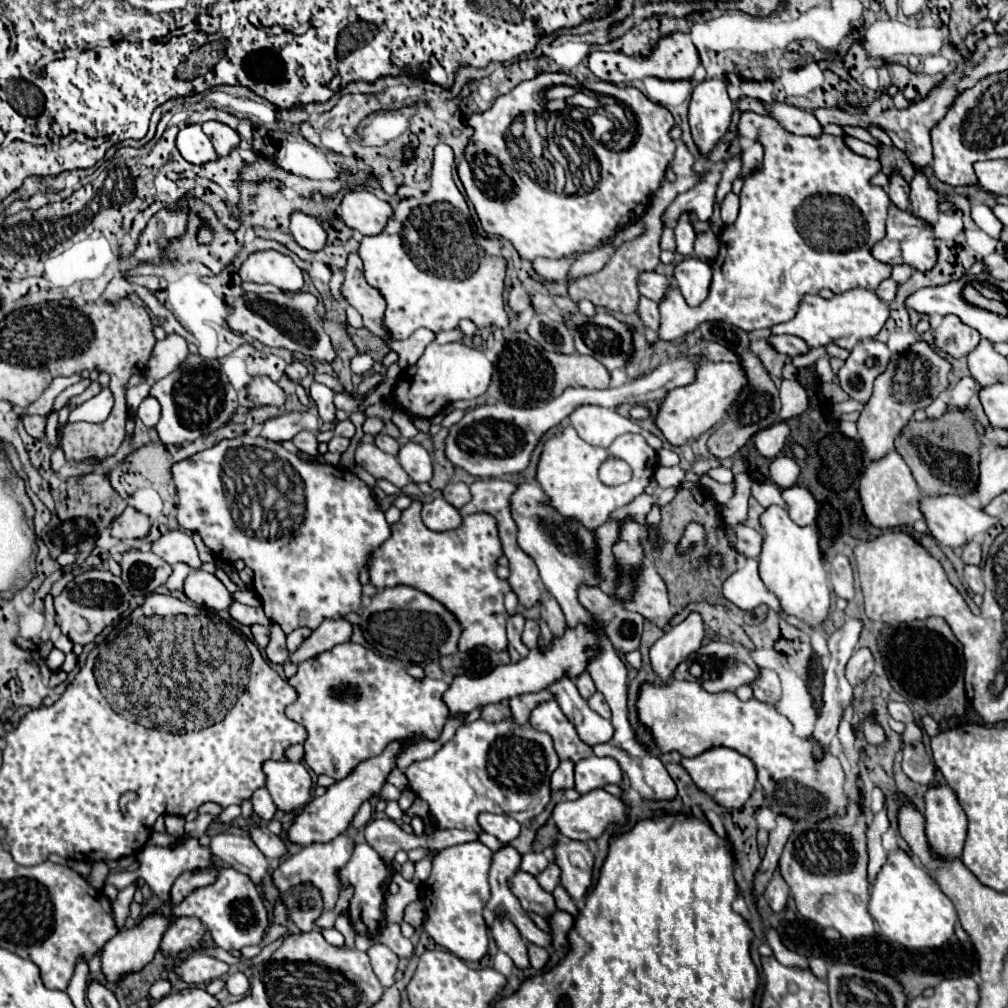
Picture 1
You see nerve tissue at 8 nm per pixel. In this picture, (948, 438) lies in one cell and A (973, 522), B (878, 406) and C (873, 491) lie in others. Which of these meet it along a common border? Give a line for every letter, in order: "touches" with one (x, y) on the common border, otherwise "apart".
A: touches (938, 495)
B: touches (900, 433)
C: touches (909, 469)

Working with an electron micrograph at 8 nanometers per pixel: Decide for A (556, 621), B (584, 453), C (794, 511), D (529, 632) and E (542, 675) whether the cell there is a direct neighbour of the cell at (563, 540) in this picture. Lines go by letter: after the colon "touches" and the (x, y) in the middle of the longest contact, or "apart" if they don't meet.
A: touches (559, 607)
B: touches (558, 511)
C: apart
D: apart
E: touches (581, 623)

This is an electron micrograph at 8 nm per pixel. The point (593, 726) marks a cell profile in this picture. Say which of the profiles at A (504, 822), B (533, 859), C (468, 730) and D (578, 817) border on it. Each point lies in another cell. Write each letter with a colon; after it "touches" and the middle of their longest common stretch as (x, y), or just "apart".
A: apart
B: apart
C: apart
D: apart

